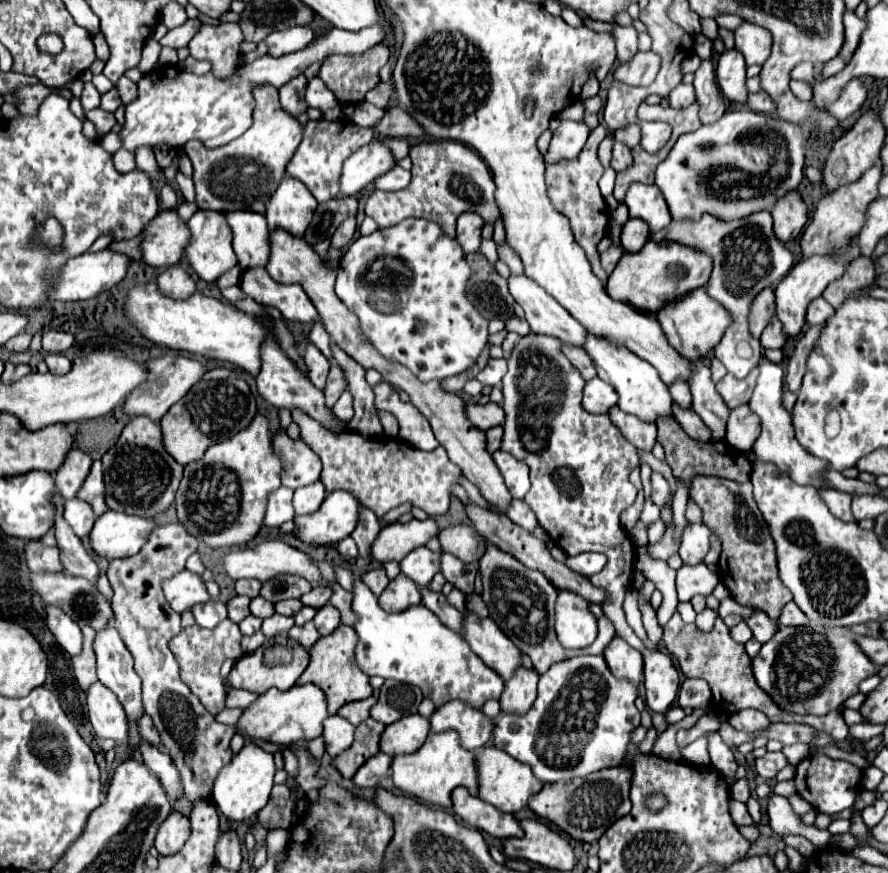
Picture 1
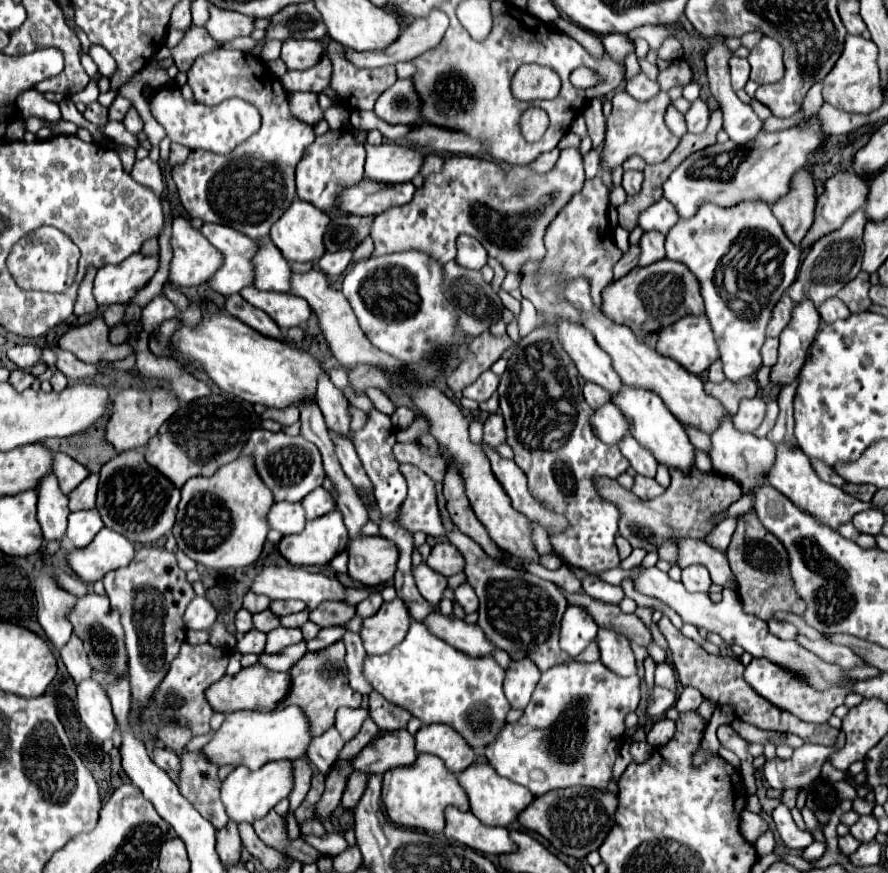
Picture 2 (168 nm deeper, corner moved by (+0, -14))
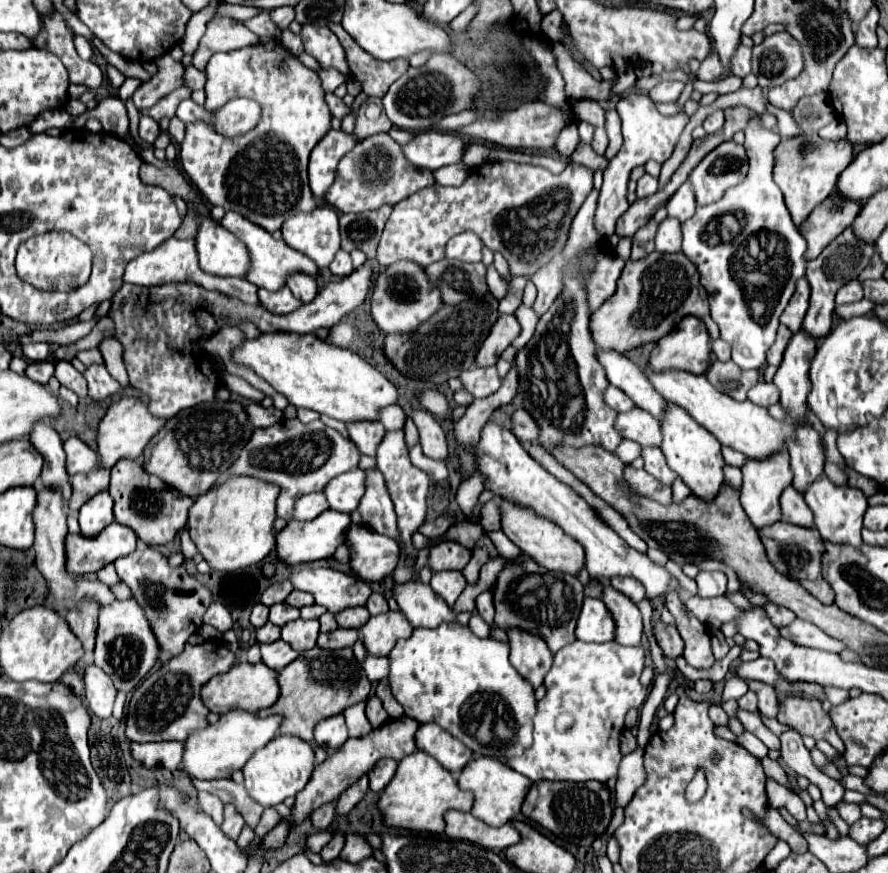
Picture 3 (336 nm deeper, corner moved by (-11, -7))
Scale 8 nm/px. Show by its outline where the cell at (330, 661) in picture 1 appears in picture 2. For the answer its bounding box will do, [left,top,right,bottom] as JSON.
[279,640,361,736]

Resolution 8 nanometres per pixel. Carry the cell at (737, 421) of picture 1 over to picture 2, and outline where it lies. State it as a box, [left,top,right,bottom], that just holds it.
[733,396,765,432]

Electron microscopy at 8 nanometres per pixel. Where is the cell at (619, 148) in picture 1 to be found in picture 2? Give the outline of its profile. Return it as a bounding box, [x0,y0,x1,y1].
[621,170,643,196]

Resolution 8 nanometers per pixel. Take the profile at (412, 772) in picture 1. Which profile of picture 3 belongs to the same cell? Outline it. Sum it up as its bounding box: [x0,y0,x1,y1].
[378,751,474,833]

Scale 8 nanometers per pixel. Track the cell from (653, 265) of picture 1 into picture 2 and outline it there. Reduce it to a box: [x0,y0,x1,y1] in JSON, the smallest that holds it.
[601,260,703,334]

